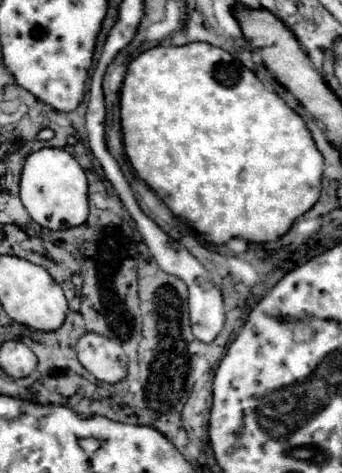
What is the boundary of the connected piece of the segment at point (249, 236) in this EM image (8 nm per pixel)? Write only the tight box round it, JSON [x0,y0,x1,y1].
[120,43,324,245]

